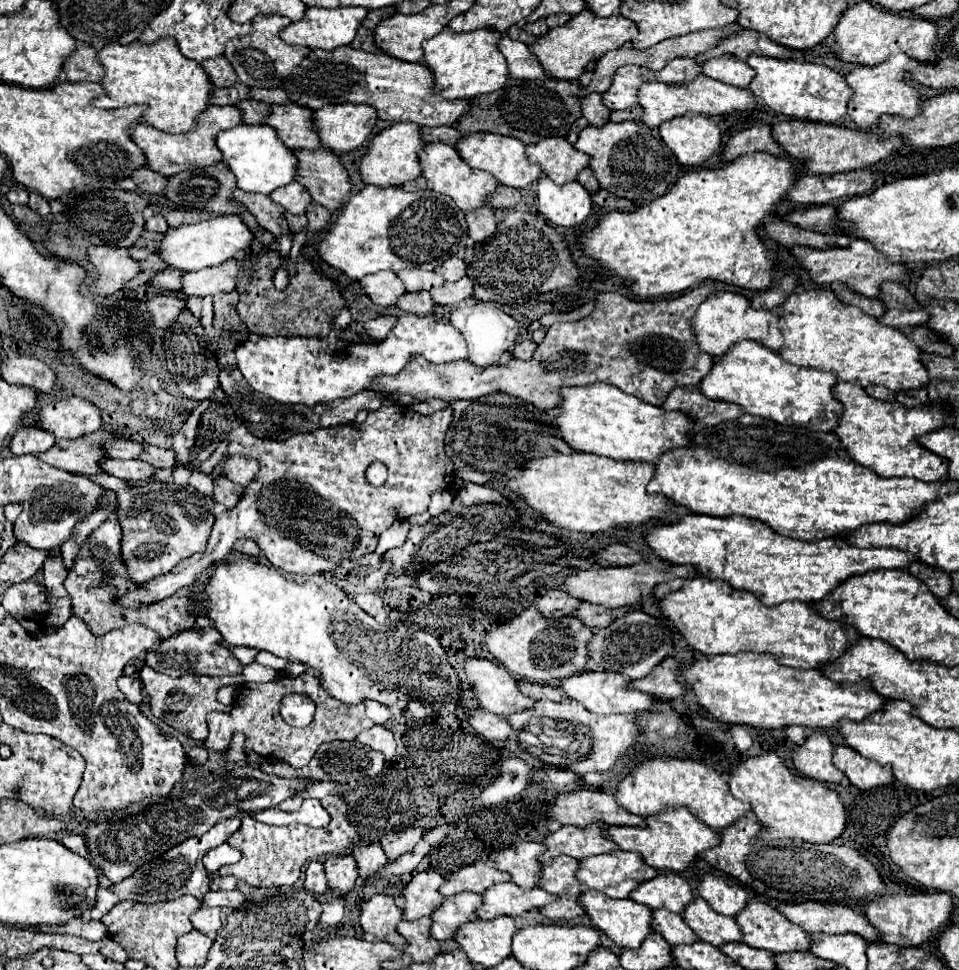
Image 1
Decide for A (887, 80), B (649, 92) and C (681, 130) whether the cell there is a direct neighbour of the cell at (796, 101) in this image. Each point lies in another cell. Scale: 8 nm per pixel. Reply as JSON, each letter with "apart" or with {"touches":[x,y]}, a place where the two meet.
{"A":{"touches":[850,96]},"B":{"touches":[752,94]},"C":"apart"}

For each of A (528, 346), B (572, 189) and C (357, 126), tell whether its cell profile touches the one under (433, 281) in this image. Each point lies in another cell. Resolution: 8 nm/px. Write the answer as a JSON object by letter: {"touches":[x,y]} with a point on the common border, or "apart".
{"A":"apart","B":"apart","C":"apart"}

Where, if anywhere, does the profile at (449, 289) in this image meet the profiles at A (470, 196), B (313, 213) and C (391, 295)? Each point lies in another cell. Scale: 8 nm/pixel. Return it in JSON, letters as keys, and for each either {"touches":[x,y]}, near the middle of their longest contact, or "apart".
{"A":"apart","B":"apart","C":"apart"}

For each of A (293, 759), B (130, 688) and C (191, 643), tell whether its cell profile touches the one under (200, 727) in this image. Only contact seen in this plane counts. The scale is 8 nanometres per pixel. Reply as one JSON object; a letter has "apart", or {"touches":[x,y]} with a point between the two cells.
{"A":{"touches":[206,722]},"B":{"touches":[141,681]},"C":{"touches":[193,673]}}

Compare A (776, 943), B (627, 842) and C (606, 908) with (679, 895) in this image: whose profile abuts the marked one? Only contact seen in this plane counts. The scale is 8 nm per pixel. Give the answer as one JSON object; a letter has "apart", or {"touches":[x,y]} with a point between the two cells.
{"A":"apart","B":{"touches":[667,872]},"C":{"touches":[639,903]}}

